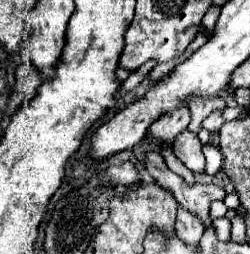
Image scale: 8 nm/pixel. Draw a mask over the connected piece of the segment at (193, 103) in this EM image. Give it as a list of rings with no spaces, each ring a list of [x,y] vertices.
[[[190,96],[188,98],[188,108],[192,112],[192,120],[188,124],[188,128],[192,132],[200,130],[200,124],[204,120],[204,116],[208,116],[208,112],[212,112],[212,108],[226,108],[226,102],[222,98],[202,98],[202,96]]]

